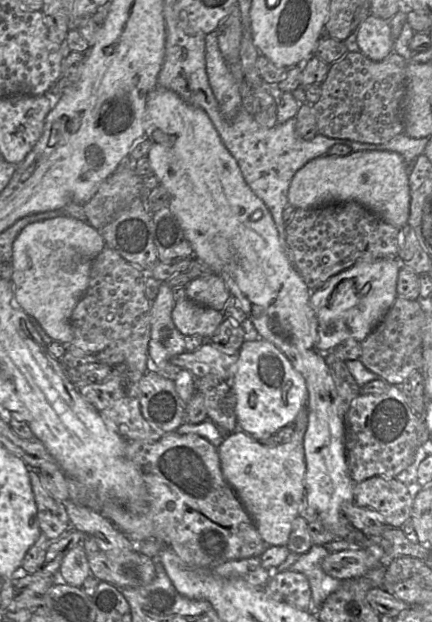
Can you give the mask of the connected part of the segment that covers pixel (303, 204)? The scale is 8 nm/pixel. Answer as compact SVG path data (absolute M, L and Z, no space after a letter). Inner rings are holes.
M353 151L346 156L323 155L308 161L293 176L288 203L295 209L319 208L329 204L355 201L388 224L402 229L410 215L408 165L393 151Z

